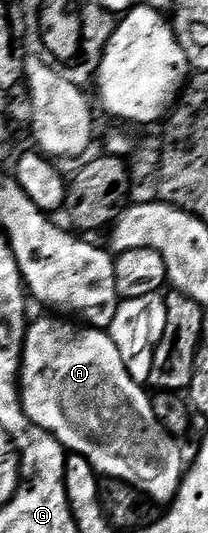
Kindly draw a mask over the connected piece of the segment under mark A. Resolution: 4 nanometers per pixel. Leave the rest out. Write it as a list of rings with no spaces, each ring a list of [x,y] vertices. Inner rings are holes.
[[[60,317],[48,318],[52,319],[40,319],[37,323],[35,320],[24,336],[24,354],[18,380],[24,416],[35,427],[53,435],[71,454],[88,460],[93,472],[121,479],[137,487],[142,494],[149,495],[156,503],[171,504],[186,470],[186,459],[184,463],[184,455],[180,452],[181,444],[168,435],[166,429],[162,429],[160,415],[148,400],[149,392],[141,384],[135,383],[130,373],[126,373],[122,353],[118,353],[118,345],[114,345],[111,334],[98,327],[73,325]]]

